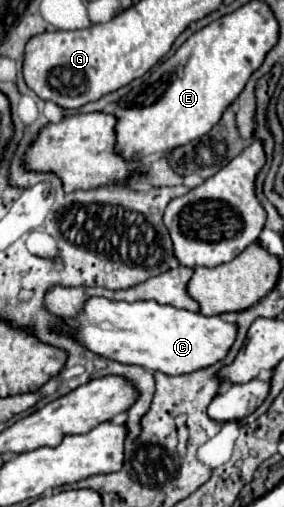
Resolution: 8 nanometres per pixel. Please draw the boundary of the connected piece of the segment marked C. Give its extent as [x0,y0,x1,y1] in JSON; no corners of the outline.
[68,298,238,376]

